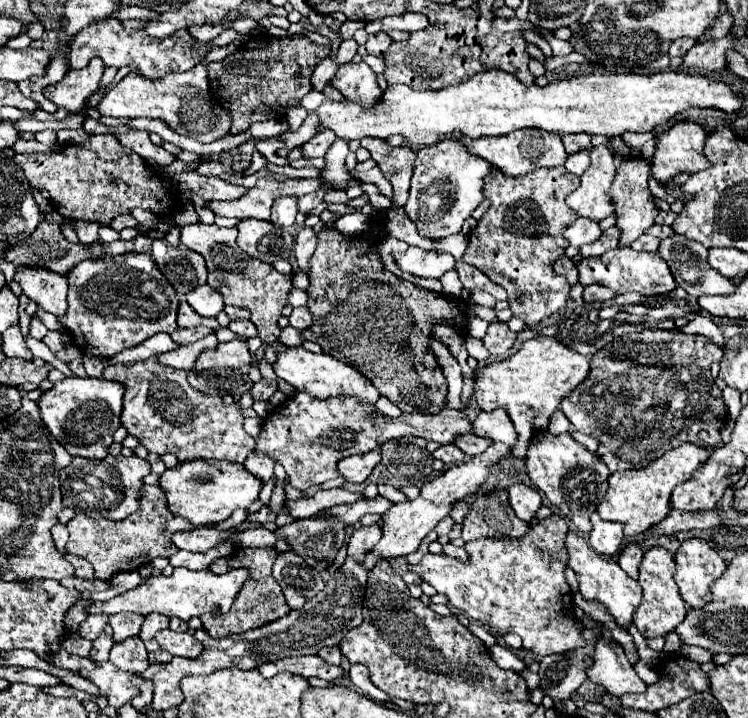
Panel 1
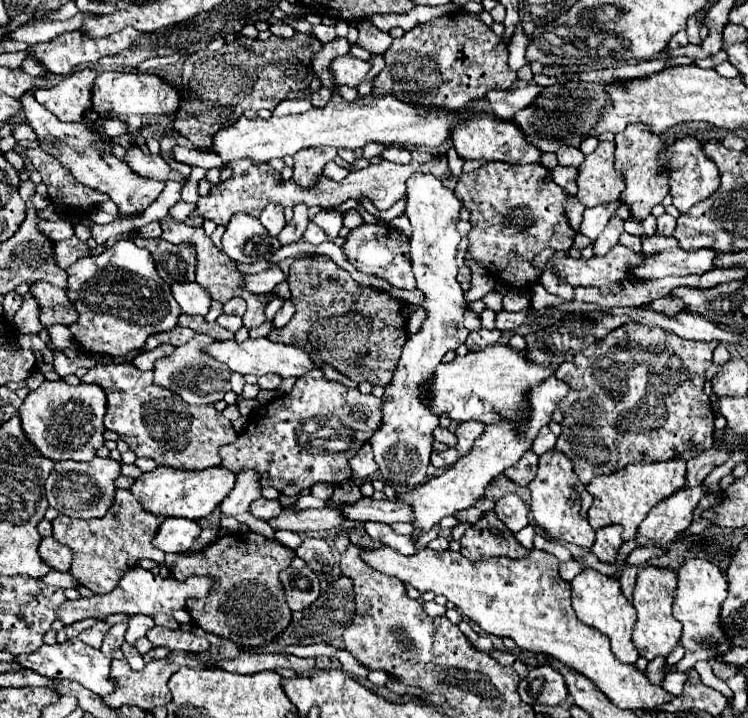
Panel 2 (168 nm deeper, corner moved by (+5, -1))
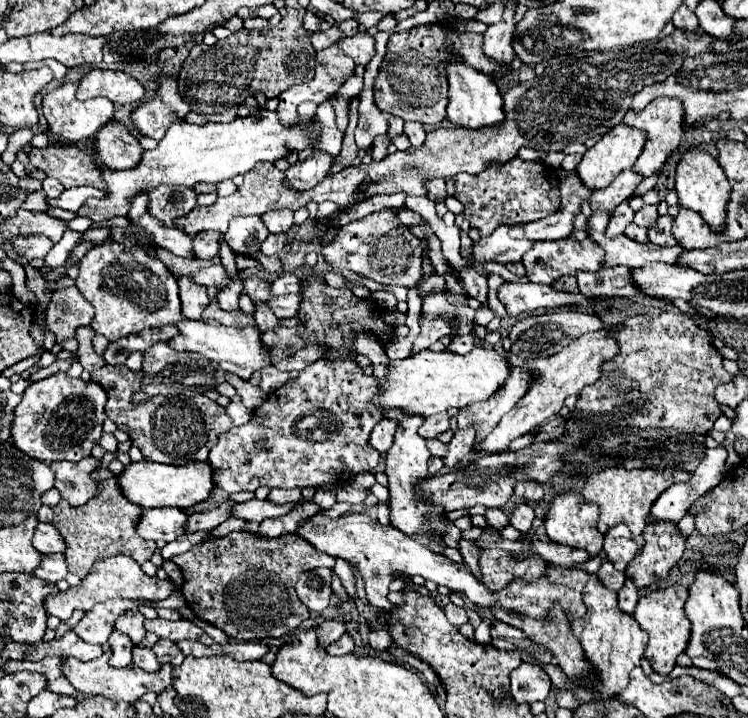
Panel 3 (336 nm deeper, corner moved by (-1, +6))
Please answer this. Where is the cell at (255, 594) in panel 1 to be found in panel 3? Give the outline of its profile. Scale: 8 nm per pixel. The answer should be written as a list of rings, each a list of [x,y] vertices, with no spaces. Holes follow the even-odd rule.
[[[233,532],[219,540],[203,540],[195,544],[189,552],[175,556],[173,562],[181,568],[185,576],[185,584],[181,588],[189,608],[199,616],[201,620],[213,624],[215,628],[223,630],[229,638],[251,642],[251,640],[273,640],[281,638],[285,634],[291,634],[309,618],[309,610],[303,606],[303,602],[295,594],[295,582],[301,572],[313,570],[313,568],[333,568],[335,558],[329,554],[317,552],[313,546],[309,546],[303,538],[297,534],[285,534],[281,538],[263,538],[249,532]]]

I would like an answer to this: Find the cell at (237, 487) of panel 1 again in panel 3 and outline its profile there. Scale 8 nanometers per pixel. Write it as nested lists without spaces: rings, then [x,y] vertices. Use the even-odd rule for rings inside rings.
[[[149,460],[131,462],[129,466],[125,466],[125,470],[117,476],[117,484],[121,486],[121,494],[125,494],[129,502],[139,504],[141,508],[163,508],[163,506],[189,508],[193,504],[203,502],[215,486],[213,470],[211,466],[205,466],[205,462],[189,462],[185,466],[167,466],[167,464],[157,464]]]

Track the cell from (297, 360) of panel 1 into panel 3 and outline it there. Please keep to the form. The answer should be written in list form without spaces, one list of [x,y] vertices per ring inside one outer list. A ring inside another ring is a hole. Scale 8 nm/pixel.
[[[181,320],[177,322],[177,334],[169,340],[169,346],[179,352],[199,352],[227,372],[237,374],[241,380],[249,380],[255,370],[261,370],[269,364],[269,350],[261,342],[261,332],[257,328],[233,328],[219,322],[203,320]]]

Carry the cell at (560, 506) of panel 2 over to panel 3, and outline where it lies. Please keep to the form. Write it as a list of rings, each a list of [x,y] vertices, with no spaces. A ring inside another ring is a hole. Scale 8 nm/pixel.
[[[567,492],[549,504],[545,530],[551,542],[581,548],[589,556],[597,556],[603,546],[603,534],[597,530],[599,508],[585,504],[581,494]]]

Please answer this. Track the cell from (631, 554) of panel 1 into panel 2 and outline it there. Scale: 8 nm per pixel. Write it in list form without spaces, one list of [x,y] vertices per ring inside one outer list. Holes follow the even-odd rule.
[[[625,565],[623,567],[623,573],[621,573],[621,589],[623,589],[623,593],[631,599],[631,595],[633,595],[633,589],[635,589],[635,579],[637,579],[637,567],[633,567],[633,565]]]

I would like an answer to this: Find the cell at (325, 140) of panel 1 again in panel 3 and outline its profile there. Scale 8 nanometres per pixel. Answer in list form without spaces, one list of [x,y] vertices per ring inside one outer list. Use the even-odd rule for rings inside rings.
[[[315,152],[311,158],[297,162],[289,170],[285,170],[285,186],[301,190],[301,192],[311,190],[327,176],[331,162],[333,162],[331,154]]]

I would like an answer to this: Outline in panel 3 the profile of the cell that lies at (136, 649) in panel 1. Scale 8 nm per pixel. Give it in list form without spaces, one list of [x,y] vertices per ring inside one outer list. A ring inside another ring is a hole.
[[[135,646],[135,650],[133,650],[133,664],[143,668],[143,670],[149,670],[149,672],[157,672],[157,668],[161,668],[153,650],[151,648],[141,648],[141,646]]]

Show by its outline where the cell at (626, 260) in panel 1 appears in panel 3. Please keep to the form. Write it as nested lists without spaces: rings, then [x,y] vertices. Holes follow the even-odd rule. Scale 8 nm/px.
[[[561,238],[561,240],[541,240],[535,242],[531,250],[527,250],[523,254],[521,264],[525,266],[525,276],[529,278],[529,282],[539,282],[539,284],[551,284],[561,276],[575,276],[577,270],[599,270],[601,268],[601,246],[597,246],[597,242],[591,242],[589,238],[585,240],[575,240],[575,238]]]

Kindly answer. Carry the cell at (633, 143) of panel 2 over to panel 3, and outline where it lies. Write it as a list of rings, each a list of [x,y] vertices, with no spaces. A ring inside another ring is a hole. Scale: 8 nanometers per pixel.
[[[655,98],[641,112],[627,110],[625,122],[631,124],[631,126],[637,126],[637,128],[647,130],[647,144],[645,144],[641,156],[637,158],[635,166],[633,166],[635,172],[639,172],[641,176],[651,176],[651,174],[655,174],[667,162],[667,158],[679,146],[679,140],[683,136],[683,128],[681,128],[683,120],[685,120],[685,110],[683,110],[681,102],[677,102],[677,98]]]

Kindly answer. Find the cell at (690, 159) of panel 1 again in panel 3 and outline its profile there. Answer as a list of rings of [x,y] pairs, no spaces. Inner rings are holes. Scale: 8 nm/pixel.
[[[695,148],[681,156],[681,162],[677,166],[675,192],[679,196],[679,206],[683,206],[687,210],[695,210],[705,220],[705,224],[709,224],[709,228],[713,232],[725,230],[725,214],[727,214],[731,186],[729,186],[729,180],[725,178],[725,172],[719,166],[719,162],[711,154]]]

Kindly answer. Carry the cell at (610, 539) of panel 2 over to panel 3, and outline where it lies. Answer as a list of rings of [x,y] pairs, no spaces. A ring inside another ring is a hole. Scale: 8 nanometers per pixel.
[[[617,524],[605,534],[603,552],[619,572],[625,572],[635,554],[641,552],[641,546],[643,546],[641,536],[633,536],[629,534],[629,528],[625,524]]]

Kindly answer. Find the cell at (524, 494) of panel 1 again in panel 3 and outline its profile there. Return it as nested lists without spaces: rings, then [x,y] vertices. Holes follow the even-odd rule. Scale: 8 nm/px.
[[[519,502],[511,514],[511,526],[515,526],[521,534],[533,534],[535,512],[527,502]]]

